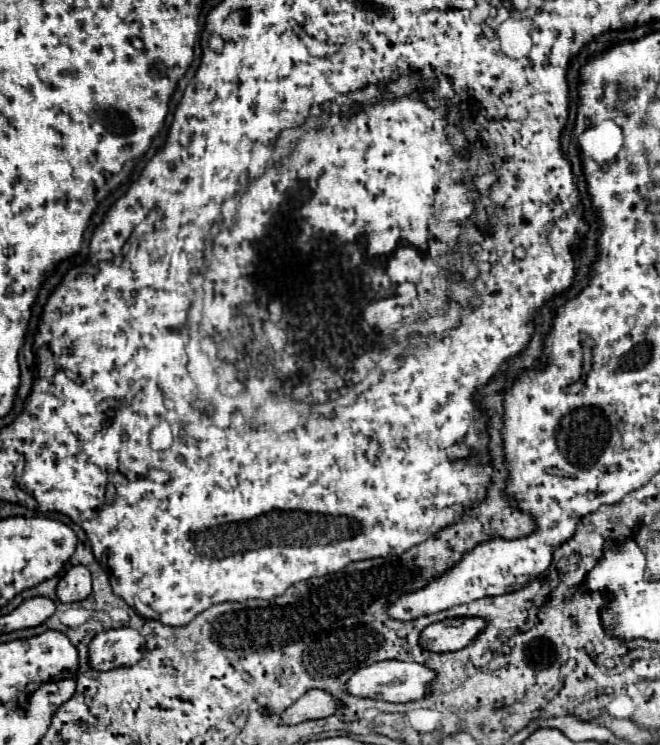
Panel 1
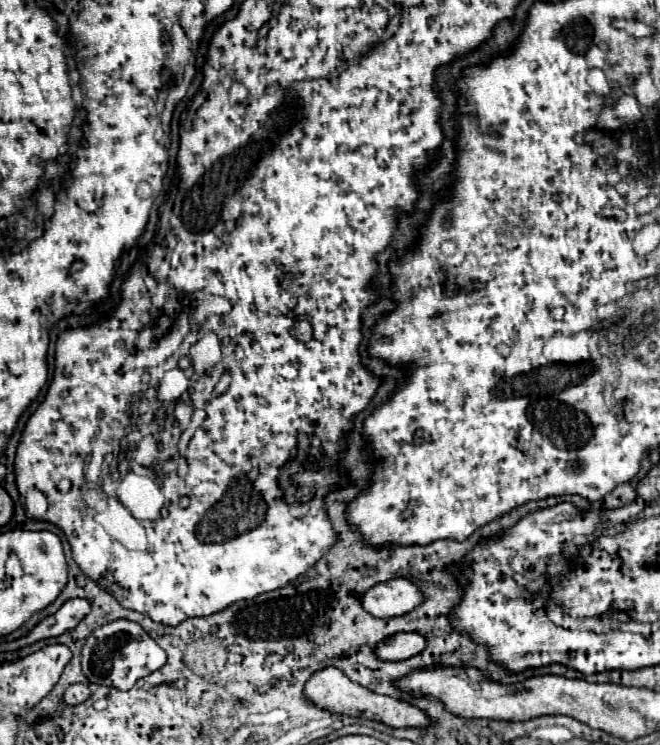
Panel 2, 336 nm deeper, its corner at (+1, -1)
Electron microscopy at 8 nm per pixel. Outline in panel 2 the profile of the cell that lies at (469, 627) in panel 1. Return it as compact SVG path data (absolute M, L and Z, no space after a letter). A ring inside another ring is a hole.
M395 633L377 645L377 657L383 661L403 661L425 649L425 637L419 633Z

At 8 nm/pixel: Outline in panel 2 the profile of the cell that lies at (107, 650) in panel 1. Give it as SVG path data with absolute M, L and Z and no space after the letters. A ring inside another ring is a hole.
M117 619L113 623L95 629L87 637L81 655L83 655L81 657L83 675L89 679L89 683L115 687L121 691L131 689L137 679L161 669L167 661L165 651L145 633L145 629L127 619Z

